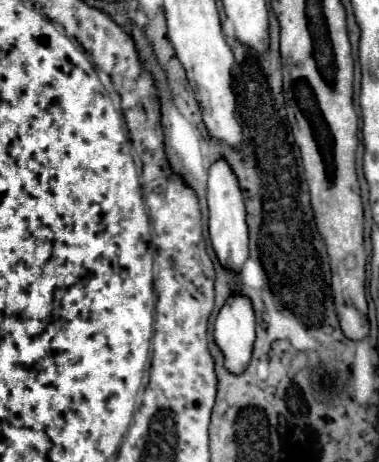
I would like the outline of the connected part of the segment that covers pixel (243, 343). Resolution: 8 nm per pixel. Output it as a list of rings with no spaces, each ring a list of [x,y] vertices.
[[[231,296],[215,320],[215,342],[225,354],[229,372],[243,372],[255,342],[255,310],[251,298]]]

